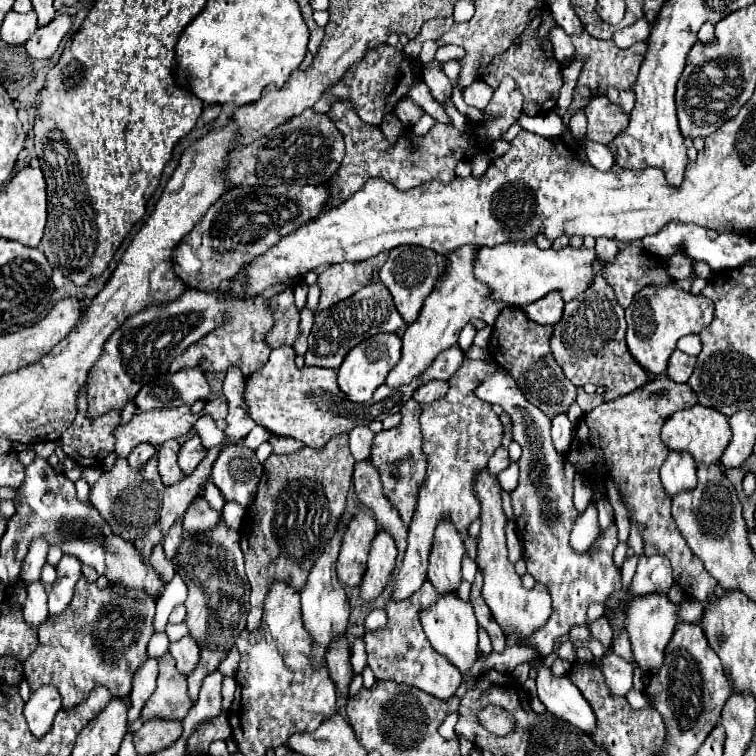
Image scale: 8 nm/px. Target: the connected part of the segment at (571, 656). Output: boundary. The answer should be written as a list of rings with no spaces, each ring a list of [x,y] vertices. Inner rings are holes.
[[[570,641],[561,644],[558,649],[558,656],[560,659],[574,663],[577,660],[576,648]]]

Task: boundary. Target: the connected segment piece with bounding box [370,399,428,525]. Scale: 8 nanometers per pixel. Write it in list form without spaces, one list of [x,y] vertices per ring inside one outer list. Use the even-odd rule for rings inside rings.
[[[410,399],[410,401],[406,401],[402,405],[400,413],[402,413],[402,421],[400,421],[398,427],[392,427],[388,431],[376,433],[376,439],[372,443],[370,461],[378,469],[378,473],[382,477],[384,495],[398,509],[400,519],[404,521],[404,525],[410,525],[412,515],[416,511],[418,491],[420,491],[420,487],[422,487],[422,483],[426,479],[428,461],[424,457],[424,451],[422,451],[422,431],[420,431],[420,423],[418,423],[418,417],[422,413],[420,403]]]

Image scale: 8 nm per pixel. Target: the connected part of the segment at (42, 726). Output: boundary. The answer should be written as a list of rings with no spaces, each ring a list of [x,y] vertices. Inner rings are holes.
[[[44,685],[30,695],[28,703],[24,705],[24,717],[34,737],[44,737],[44,733],[48,733],[60,707],[60,693],[56,687]]]

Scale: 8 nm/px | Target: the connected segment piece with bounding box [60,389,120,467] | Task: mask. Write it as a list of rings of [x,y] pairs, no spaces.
[[[86,391],[78,393],[78,415],[62,433],[62,451],[80,467],[100,467],[106,455],[114,449],[114,429],[120,423],[120,411],[104,413],[96,419],[86,417]]]

